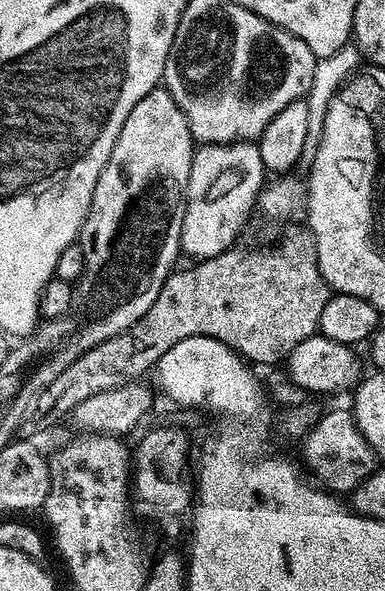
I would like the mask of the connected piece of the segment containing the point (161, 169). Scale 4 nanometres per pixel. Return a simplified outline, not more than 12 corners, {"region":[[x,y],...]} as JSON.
{"region":[[158,85],[123,121],[75,289],[107,338],[178,266],[195,140]]}

